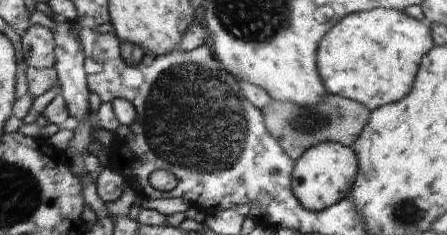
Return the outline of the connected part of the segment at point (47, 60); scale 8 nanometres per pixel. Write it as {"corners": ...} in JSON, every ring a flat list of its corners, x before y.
{"corners":[[30,26,22,37,24,63,35,69,54,67,54,41,51,30,43,26]]}

